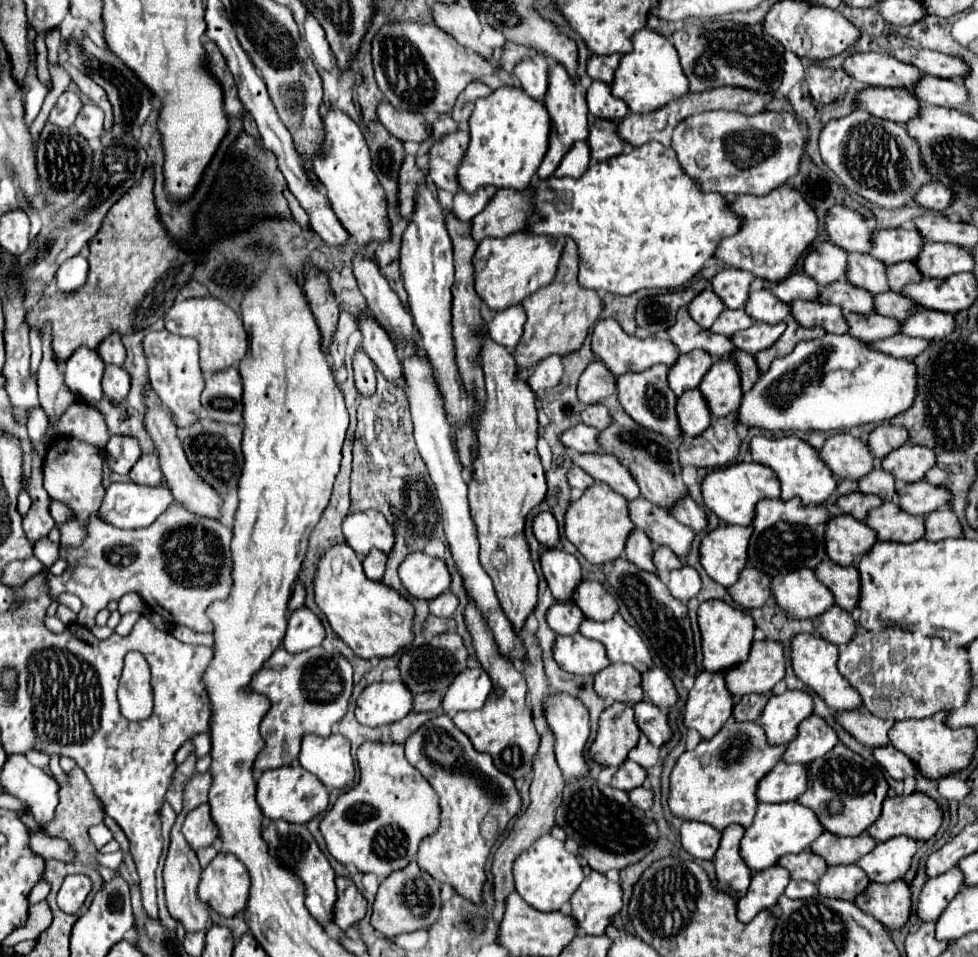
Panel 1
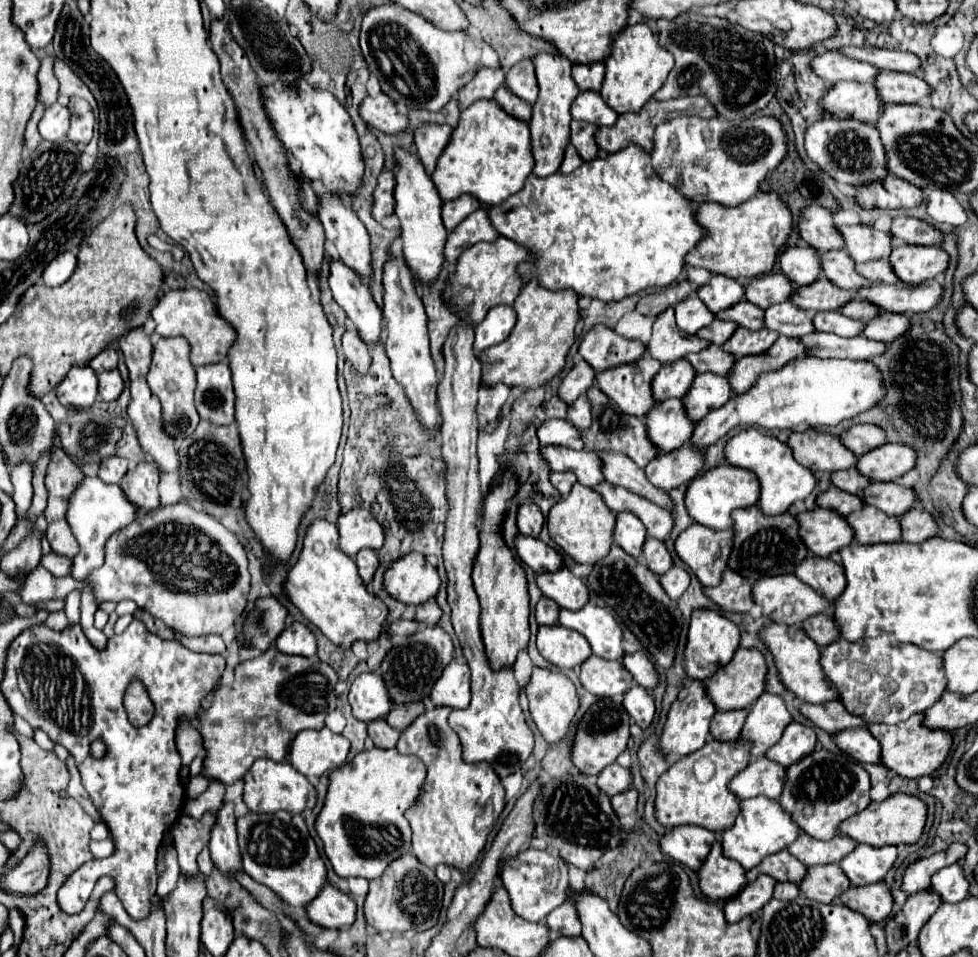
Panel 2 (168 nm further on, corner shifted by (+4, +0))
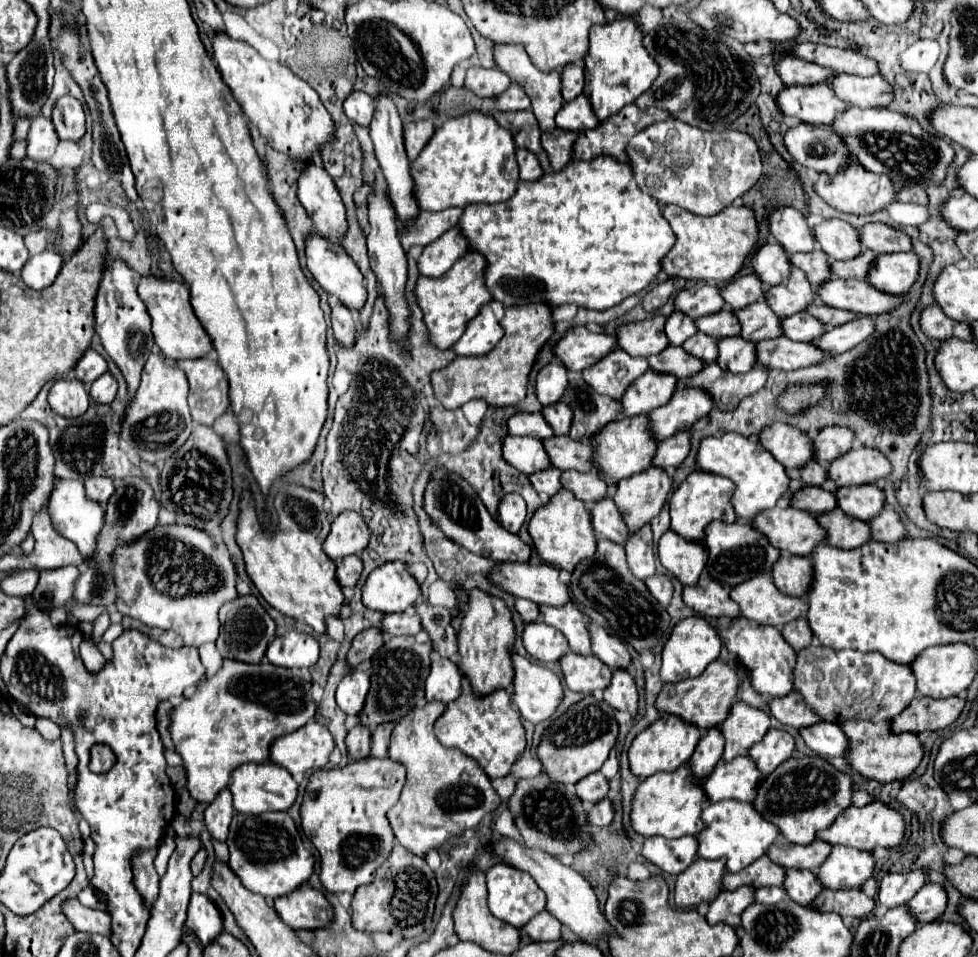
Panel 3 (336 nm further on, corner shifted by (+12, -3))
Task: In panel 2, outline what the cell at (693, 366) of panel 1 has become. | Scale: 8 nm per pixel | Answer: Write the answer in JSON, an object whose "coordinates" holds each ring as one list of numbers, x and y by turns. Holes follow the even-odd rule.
{"coordinates":[[687,359,663,365,653,379,653,395,659,401,671,399,671,397,683,397,693,385,695,375,697,373,693,371,693,365]]}

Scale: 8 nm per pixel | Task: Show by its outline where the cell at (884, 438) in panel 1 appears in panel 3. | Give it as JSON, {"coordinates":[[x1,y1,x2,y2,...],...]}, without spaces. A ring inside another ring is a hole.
{"coordinates":[[825,426,813,438,813,460,815,462,831,462,833,458,851,450,855,434,845,426]]}

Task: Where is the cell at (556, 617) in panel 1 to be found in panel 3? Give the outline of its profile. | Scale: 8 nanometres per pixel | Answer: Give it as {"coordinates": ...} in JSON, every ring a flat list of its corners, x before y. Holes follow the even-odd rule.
{"coordinates":[[517,598,517,600,515,600,515,610,517,610,519,616,523,618,523,622,539,620,539,608,537,608,535,602,529,602,529,600,523,600,523,598]]}

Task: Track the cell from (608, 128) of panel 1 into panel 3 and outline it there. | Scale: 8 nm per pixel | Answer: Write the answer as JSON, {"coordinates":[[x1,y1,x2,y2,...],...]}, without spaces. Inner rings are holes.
{"coordinates":[[561,128,541,134,541,146,549,156,553,170,561,170,571,162,571,150,573,150,575,138,577,138,577,132,567,132]]}

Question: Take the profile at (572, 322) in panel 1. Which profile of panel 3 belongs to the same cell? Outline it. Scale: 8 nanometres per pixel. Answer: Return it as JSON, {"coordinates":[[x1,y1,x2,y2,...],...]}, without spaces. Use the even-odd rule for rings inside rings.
{"coordinates":[[529,304,521,308,507,308,505,318,501,320,505,330,497,346,485,356,457,356,449,366,435,370,431,374,433,392,437,400,447,408,459,408,461,404,481,398,489,406,509,406,517,404,527,394,527,376,535,364,537,352,553,336,551,308,547,304]]}

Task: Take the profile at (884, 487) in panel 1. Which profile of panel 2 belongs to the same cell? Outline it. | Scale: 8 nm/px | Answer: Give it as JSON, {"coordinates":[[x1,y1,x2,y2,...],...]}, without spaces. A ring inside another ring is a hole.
{"coordinates":[[855,467,845,469,845,471,835,471,831,475,831,479,833,479,835,487,839,487,847,493,861,493,869,485,869,479,865,475,861,475]]}

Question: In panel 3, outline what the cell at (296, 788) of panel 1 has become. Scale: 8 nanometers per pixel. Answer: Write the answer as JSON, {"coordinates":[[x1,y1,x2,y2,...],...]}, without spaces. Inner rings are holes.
{"coordinates":[[273,762,243,764,231,774,229,790,233,794,233,808,243,814,263,814,267,810,287,810,297,798,297,782,293,776]]}

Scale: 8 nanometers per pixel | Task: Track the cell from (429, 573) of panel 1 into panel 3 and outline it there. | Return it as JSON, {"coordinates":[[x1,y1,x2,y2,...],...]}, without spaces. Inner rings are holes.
{"coordinates":[[389,562,373,570,363,586,363,604,379,612,405,612,419,598,419,584,403,562]]}

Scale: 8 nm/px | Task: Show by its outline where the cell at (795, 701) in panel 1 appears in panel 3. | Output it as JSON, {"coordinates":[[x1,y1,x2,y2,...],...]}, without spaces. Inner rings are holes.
{"coordinates":[[737,700,729,710,729,718,719,726,725,738,723,758,729,762,735,756,745,756,749,748,765,736,769,726,771,720,763,710,751,708]]}

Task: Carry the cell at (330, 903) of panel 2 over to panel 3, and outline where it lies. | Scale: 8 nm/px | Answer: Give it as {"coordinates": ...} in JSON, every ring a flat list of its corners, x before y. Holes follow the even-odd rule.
{"coordinates":[[303,884,285,898,275,898,275,912,293,930,317,930,333,918,333,908,325,894,309,884]]}

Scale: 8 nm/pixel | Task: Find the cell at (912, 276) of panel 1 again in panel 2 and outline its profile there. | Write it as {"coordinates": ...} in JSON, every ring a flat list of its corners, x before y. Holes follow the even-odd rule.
{"coordinates":[[887,259,861,263,857,265,857,273,873,283,897,283,899,281,897,275,893,275,893,267,889,267]]}

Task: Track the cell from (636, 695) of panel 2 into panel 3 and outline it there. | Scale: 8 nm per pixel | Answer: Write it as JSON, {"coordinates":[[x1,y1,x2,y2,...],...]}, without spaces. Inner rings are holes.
{"coordinates":[[617,668,613,672,611,684,605,688,605,702,609,702,611,708,627,710,631,716,637,714,637,688,627,670]]}

